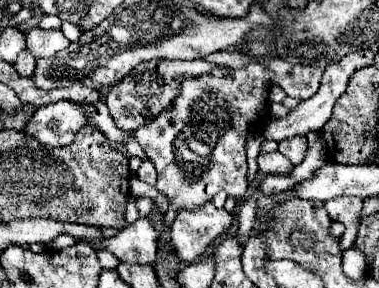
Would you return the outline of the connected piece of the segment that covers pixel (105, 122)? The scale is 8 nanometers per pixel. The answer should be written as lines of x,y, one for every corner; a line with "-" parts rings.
100,101
100,115
90,115
90,125
96,125
110,141
116,141
116,143
124,143
128,139
128,135
130,135
126,131
120,131
114,125
114,121
112,121
112,117
110,117
108,107
106,107
104,101

